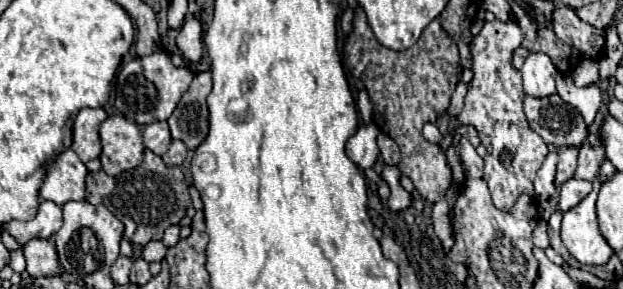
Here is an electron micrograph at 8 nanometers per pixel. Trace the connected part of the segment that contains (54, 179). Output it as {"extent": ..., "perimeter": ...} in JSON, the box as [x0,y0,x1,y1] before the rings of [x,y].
{"extent":[41,149,85,205],"perimeter":[[[67,149],[49,163],[45,181],[41,185],[41,197],[57,205],[65,205],[67,201],[83,201],[85,177],[85,163],[77,157],[75,151]]]}

